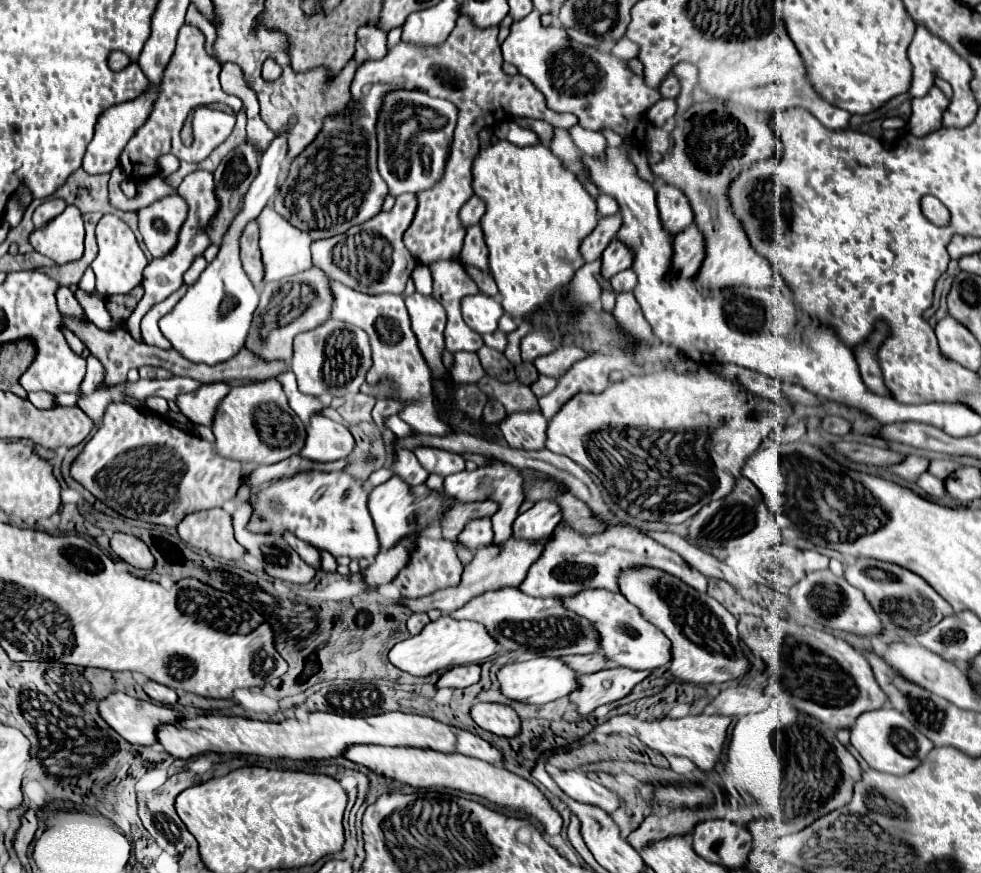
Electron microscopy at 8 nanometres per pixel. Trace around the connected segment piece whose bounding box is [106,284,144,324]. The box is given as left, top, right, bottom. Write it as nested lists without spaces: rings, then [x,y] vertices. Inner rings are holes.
[[[138,284],[138,286],[136,286],[132,292],[128,292],[128,294],[108,296],[108,298],[106,298],[106,308],[108,308],[110,316],[112,316],[112,322],[120,324],[120,322],[128,320],[128,316],[130,316],[132,310],[134,310],[134,306],[136,306],[138,300],[142,298],[142,294],[144,294],[144,288],[142,288],[142,284]]]

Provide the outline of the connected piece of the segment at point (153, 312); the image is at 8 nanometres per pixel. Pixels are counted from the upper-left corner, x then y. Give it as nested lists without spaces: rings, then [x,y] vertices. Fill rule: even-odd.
[[[182,284],[174,294],[170,294],[166,300],[162,300],[162,302],[154,304],[154,306],[146,312],[146,316],[142,318],[142,338],[144,338],[144,342],[146,342],[146,344],[158,346],[158,348],[162,348],[162,350],[170,350],[170,348],[172,348],[172,346],[170,346],[170,342],[160,334],[158,320],[174,308],[174,304],[176,304],[184,294],[186,294],[186,290],[188,290],[188,286],[186,286],[186,284]]]

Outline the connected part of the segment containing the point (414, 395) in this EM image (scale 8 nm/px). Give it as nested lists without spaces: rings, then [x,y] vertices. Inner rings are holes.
[[[332,282],[332,290],[336,290],[336,302],[332,308],[332,318],[352,322],[360,328],[364,328],[370,336],[370,346],[372,346],[372,372],[368,372],[366,382],[374,384],[382,378],[392,378],[398,386],[398,396],[400,400],[410,402],[402,412],[400,418],[410,424],[416,432],[420,434],[430,434],[430,436],[450,436],[454,430],[438,418],[432,406],[432,386],[430,386],[430,370],[420,354],[418,340],[410,328],[410,316],[404,306],[404,298],[396,294],[362,294],[356,292],[340,282]]]

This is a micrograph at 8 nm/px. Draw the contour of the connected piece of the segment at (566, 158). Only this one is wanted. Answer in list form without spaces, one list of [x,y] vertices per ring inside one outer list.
[[[554,128],[554,138],[552,138],[552,142],[550,142],[550,150],[584,182],[586,190],[588,190],[594,198],[600,194],[600,192],[596,190],[596,186],[592,186],[592,184],[588,184],[588,182],[584,180],[584,176],[582,176],[582,164],[578,162],[580,156],[582,156],[582,152],[576,150],[576,146],[574,146],[574,142],[572,142],[572,138],[570,138],[570,134],[568,134],[566,130]]]

